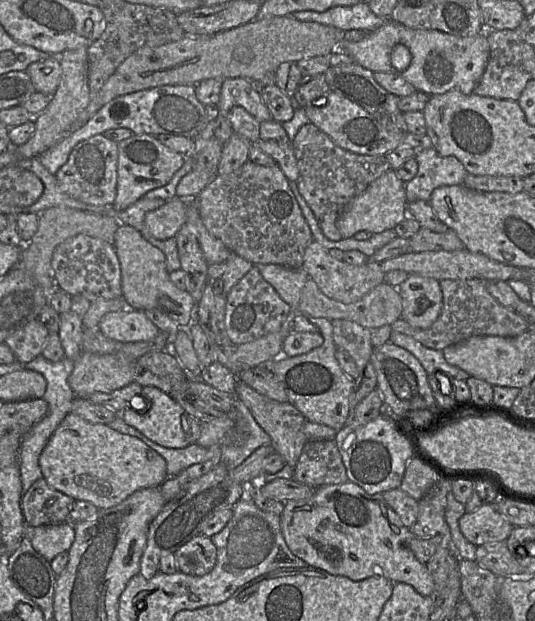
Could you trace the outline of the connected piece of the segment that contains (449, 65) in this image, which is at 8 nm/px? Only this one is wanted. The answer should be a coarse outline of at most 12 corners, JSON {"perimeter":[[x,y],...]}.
{"perimeter":[[390,20],[346,53],[430,96],[471,94],[485,71],[484,32],[459,37]]}

